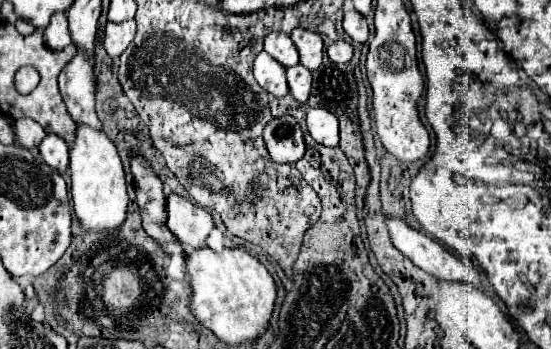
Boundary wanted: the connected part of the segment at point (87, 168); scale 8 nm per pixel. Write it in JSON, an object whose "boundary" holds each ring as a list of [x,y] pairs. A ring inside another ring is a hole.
{"boundary":[[[84,123],[76,127],[74,147],[70,149],[70,177],[72,177],[72,201],[74,211],[84,229],[114,229],[126,219],[128,195],[126,179],[116,145],[100,129],[92,129]]]}

